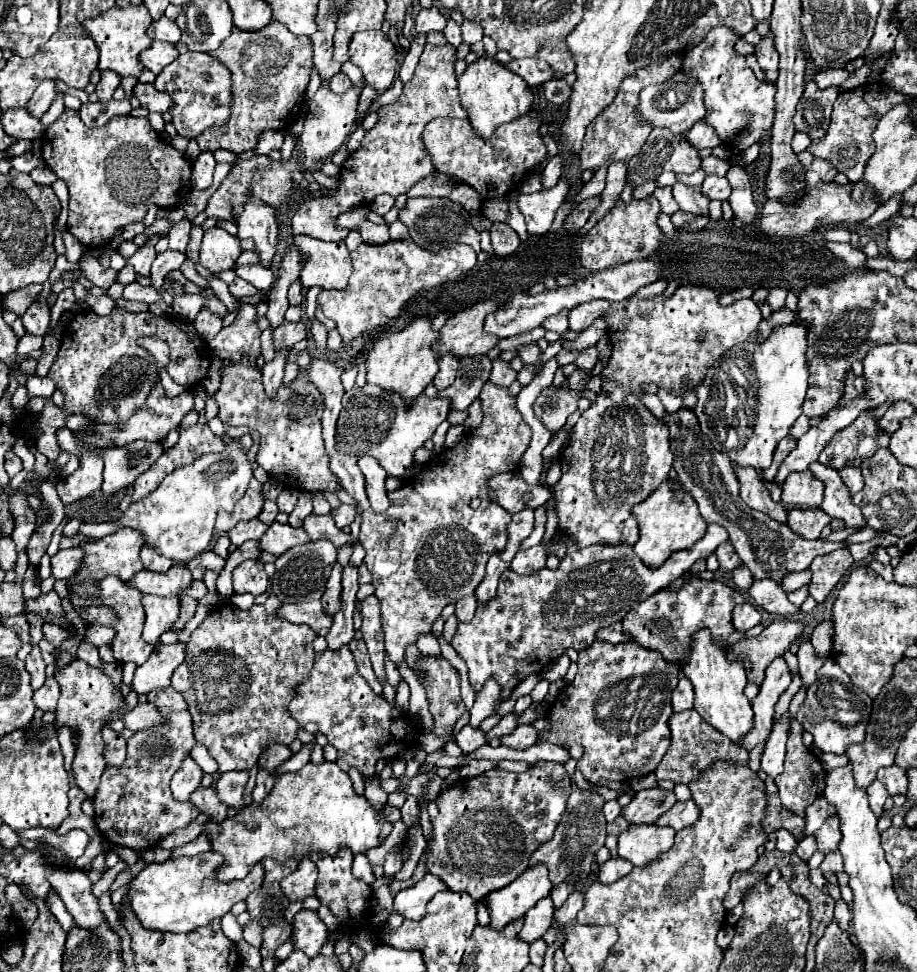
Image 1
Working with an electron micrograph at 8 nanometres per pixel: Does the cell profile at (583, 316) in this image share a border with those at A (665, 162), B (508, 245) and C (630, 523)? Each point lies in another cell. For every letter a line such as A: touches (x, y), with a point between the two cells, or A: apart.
A: apart
B: apart
C: touches (605, 310)

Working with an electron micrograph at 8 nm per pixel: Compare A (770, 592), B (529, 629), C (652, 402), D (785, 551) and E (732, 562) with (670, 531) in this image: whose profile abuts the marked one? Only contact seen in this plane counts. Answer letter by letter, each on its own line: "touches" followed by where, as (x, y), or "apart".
A: apart
B: touches (670, 554)
C: apart
D: touches (697, 507)
E: apart

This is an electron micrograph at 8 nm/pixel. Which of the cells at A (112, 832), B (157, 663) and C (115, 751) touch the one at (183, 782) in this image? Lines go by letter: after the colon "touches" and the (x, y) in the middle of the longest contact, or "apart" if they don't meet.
A: touches (170, 780)
B: apart
C: apart

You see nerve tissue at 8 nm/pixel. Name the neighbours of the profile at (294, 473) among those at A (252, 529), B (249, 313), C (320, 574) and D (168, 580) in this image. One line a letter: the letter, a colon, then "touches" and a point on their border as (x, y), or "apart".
A: apart
B: touches (240, 358)
C: apart
D: apart

